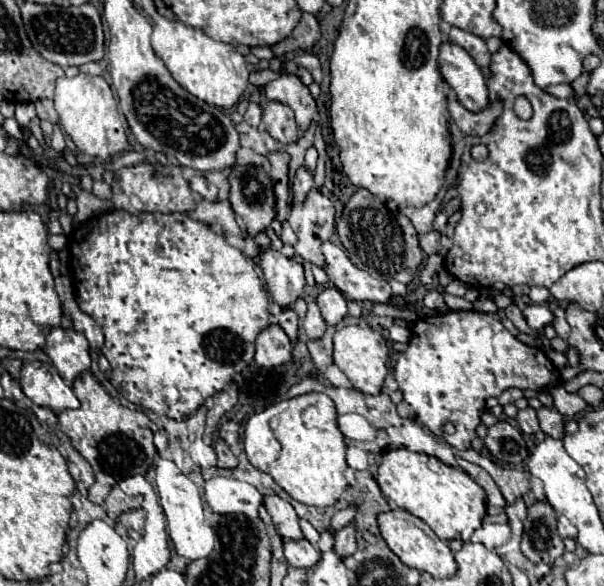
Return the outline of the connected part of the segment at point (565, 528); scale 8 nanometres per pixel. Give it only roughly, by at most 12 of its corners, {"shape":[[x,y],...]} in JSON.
{"shape":[[559,516],[559,536],[575,538],[575,526],[565,516]]}

